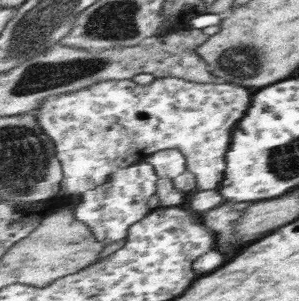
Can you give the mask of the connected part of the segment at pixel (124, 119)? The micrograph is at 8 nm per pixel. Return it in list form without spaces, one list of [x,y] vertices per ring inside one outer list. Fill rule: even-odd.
[[[181,77],[154,78],[147,85],[132,80],[109,80],[43,99],[41,107],[35,110],[35,118],[55,144],[55,156],[62,166],[62,192],[57,196],[82,195],[107,182],[115,171],[165,149],[177,149],[185,155],[186,164],[191,164],[191,172],[197,178],[197,190],[211,190],[216,189],[224,178],[227,148],[230,148],[235,128],[245,116],[249,104],[251,92],[235,84],[197,83]]]

